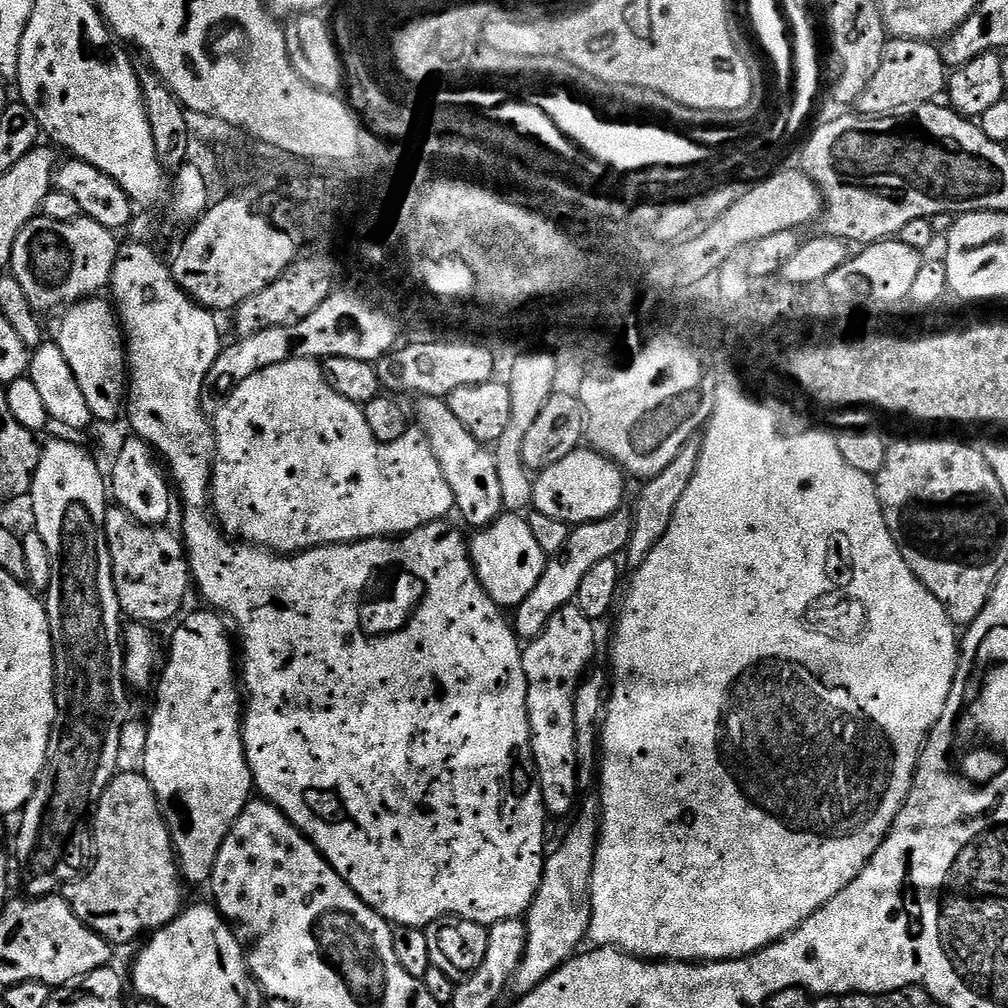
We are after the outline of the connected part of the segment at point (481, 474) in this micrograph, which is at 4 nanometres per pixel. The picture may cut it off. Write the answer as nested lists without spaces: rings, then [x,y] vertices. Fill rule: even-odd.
[[[422,396],[415,401],[414,420],[426,434],[450,490],[454,490],[455,511],[472,527],[472,530],[489,528],[505,511],[502,502],[502,485],[498,482],[498,466],[493,449],[484,444],[462,422],[458,422],[454,410],[450,410],[447,399],[439,396]]]

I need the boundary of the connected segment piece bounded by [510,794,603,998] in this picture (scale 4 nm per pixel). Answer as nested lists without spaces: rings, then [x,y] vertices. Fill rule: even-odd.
[[[592,794],[588,801],[579,805],[576,821],[568,828],[564,841],[557,852],[549,851],[544,861],[544,873],[538,894],[526,913],[528,941],[526,954],[512,979],[510,989],[519,998],[533,992],[550,973],[560,969],[567,960],[577,955],[580,943],[592,924],[594,909],[590,889],[592,867],[596,857],[596,843],[600,840],[600,819],[603,810],[599,795]],[[580,812],[580,813],[579,813]],[[577,947],[577,948],[576,948]]]

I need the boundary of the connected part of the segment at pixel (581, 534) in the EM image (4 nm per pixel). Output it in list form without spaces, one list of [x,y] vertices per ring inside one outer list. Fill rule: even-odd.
[[[624,510],[589,524],[575,525],[568,533],[566,546],[562,546],[559,554],[545,563],[542,578],[538,578],[538,586],[534,586],[530,598],[526,598],[515,608],[514,627],[517,637],[527,642],[542,634],[552,615],[575,601],[578,586],[582,586],[582,578],[586,578],[586,573],[598,566],[598,562],[619,557],[619,552],[621,555],[627,549],[631,533],[632,517]]]

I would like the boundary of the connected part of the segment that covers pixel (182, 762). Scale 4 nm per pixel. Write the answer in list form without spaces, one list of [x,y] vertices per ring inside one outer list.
[[[189,611],[172,632],[172,649],[169,652],[167,649],[166,663],[158,676],[160,690],[156,710],[144,740],[142,771],[158,798],[164,821],[168,823],[181,877],[187,883],[189,880],[192,884],[207,885],[212,879],[214,864],[218,862],[222,842],[226,842],[234,822],[253,799],[254,785],[244,749],[242,684],[238,679],[238,652],[232,649],[234,636],[228,633],[225,617],[219,611],[204,611],[208,612]]]

